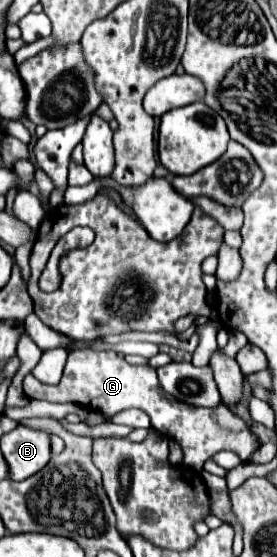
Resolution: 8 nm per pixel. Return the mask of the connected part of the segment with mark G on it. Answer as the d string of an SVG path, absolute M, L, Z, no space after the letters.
M71 350L63 378L57 386L41 384L33 374L23 378L23 392L31 400L47 402L73 402L85 410L99 410L105 416L113 416L125 408L145 410L151 418L151 426L175 440L183 450L183 466L199 472L203 462L221 450L233 450L243 462L249 462L251 454L259 448L257 438L251 434L249 426L237 418L227 406L219 404L217 408L197 408L185 402L179 402L167 394L157 380L157 372L151 366L131 366L119 358L113 350Z

